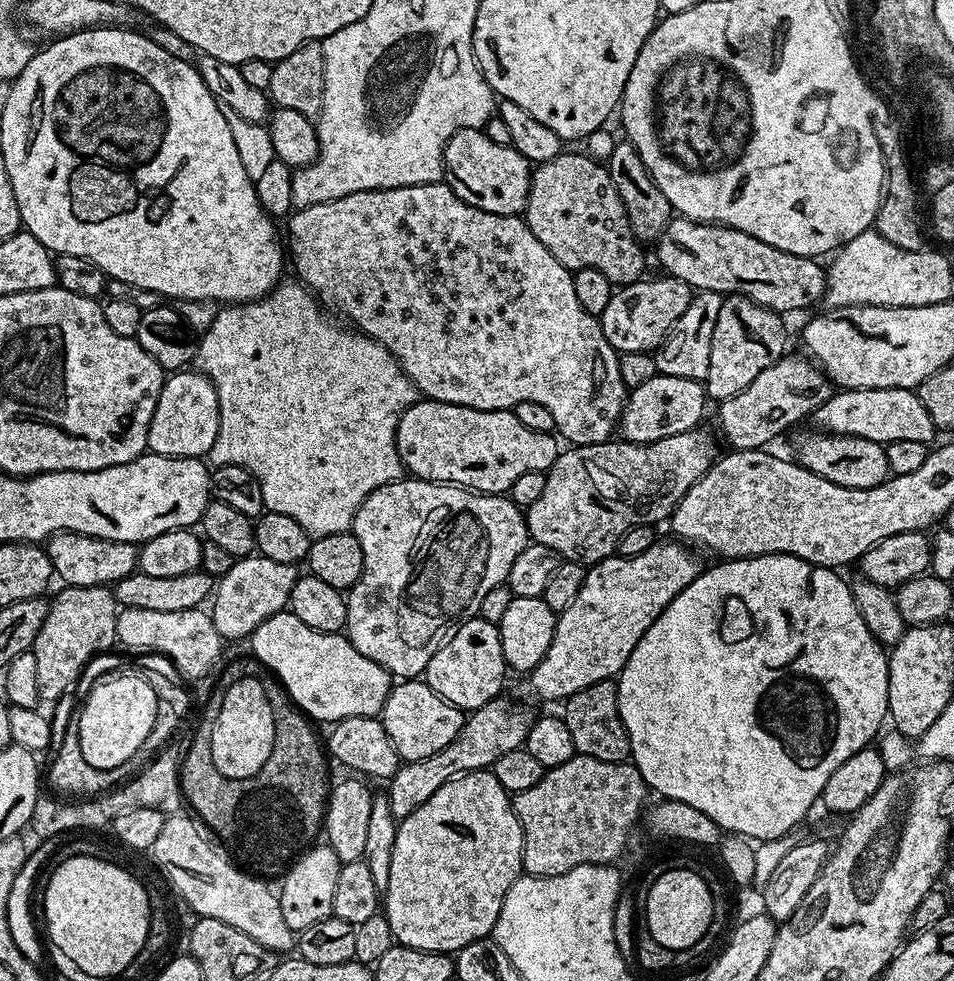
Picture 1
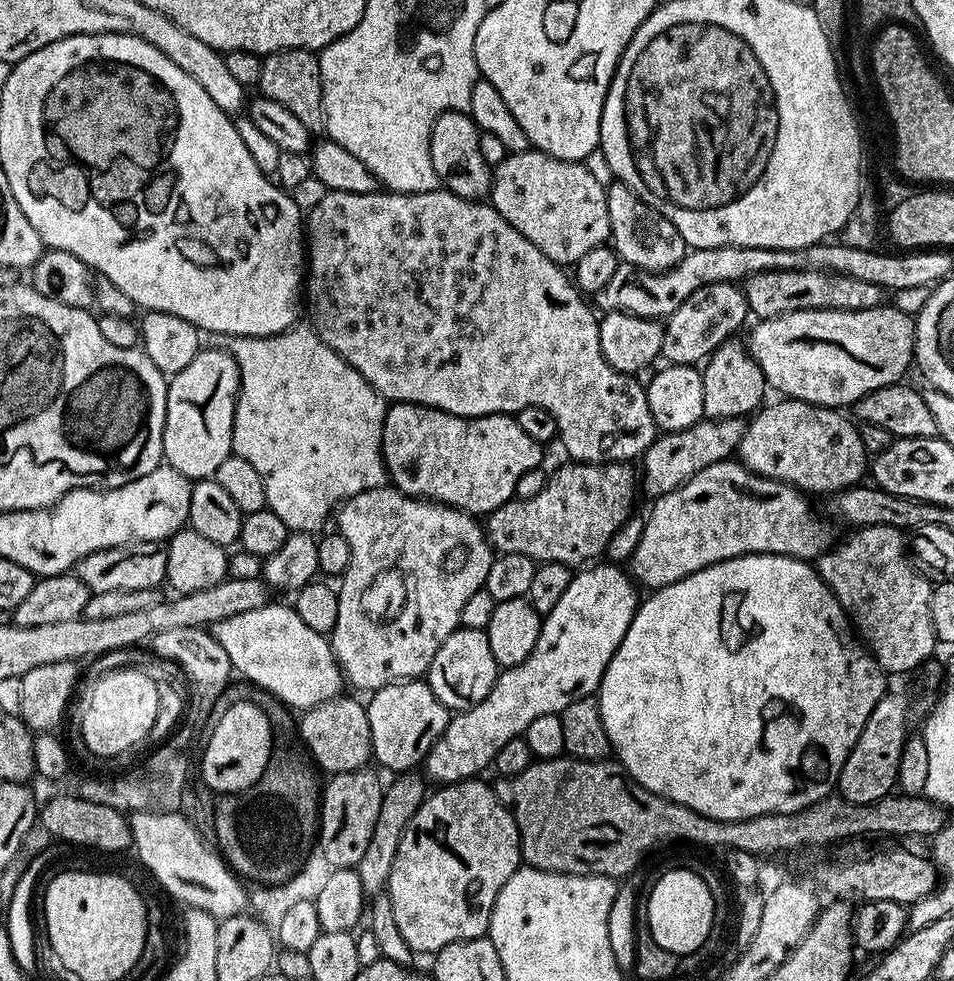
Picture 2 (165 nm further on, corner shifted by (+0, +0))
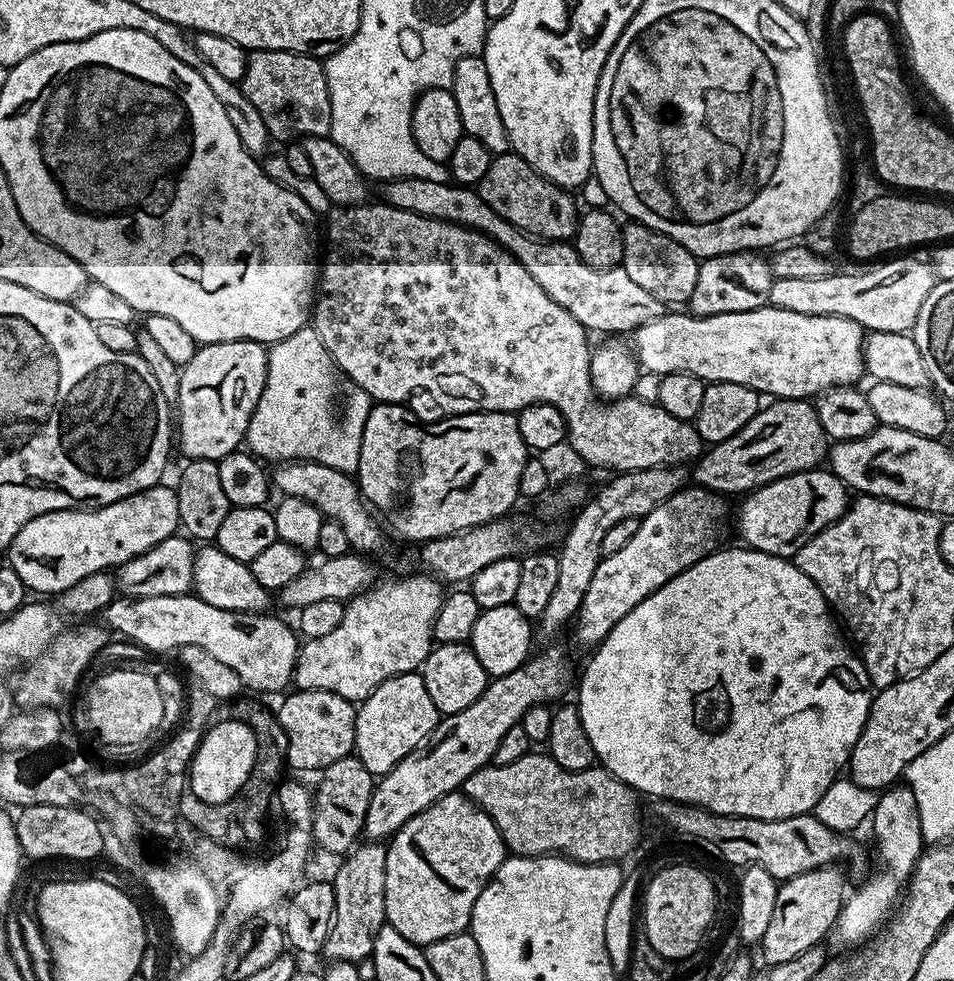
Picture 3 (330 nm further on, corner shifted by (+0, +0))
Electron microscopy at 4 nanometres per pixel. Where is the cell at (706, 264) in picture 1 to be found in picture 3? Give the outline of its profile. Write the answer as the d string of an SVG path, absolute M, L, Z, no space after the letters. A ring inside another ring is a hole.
M904 254L865 268L868 268L865 272L848 272L845 276L833 274L826 278L775 278L772 282L771 307L794 310L794 314L850 318L868 332L911 333L918 318L918 310L922 310L926 294L930 294L938 279L931 263L924 261L923 264L915 260L912 254Z

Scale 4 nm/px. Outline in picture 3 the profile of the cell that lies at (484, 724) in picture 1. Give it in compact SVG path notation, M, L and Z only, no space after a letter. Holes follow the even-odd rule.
M360 842L351 852L343 857L336 877L331 877L330 883L334 890L334 914L332 925L328 928L324 951L325 961L345 960L351 964L369 959L374 950L374 938L380 927L386 923L384 911L386 910L386 854L387 847L380 842Z

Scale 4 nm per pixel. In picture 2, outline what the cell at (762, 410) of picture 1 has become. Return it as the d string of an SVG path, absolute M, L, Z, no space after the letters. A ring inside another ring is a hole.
M734 416L725 420L699 420L694 426L677 432L664 432L657 435L651 446L645 450L642 463L642 492L648 498L670 494L678 486L682 486L698 470L706 470L706 466L714 466L714 462L729 459L737 451L744 433L745 421Z

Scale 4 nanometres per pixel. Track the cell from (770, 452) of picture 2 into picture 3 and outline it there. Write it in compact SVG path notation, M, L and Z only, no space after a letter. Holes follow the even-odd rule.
M773 399L765 403L760 412L738 430L738 434L726 438L726 442L711 445L691 465L690 480L693 485L717 494L747 494L778 478L823 465L829 451L830 440L824 434L815 403Z

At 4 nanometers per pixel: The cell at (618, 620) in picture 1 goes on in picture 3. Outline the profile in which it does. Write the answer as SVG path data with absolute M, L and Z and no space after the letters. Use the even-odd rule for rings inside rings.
M548 648L545 652L538 652L525 660L524 665L518 670L505 676L495 677L489 683L488 689L473 704L466 706L466 710L447 713L427 741L428 752L424 752L425 750L411 752L406 758L402 758L402 762L398 762L398 766L394 766L385 776L381 776L375 781L370 798L370 810L366 810L363 831L363 835L369 841L387 841L396 835L396 831L405 822L417 816L422 810L426 810L435 800L442 798L447 792L457 791L464 785L466 778L470 778L470 774L474 774L474 770L484 767L491 761L494 750L498 747L498 738L502 738L502 734L506 734L506 730L510 730L510 726L519 724L526 714L526 710L532 705L548 704L561 699L559 696L568 688L568 668L564 665L564 652L560 648Z

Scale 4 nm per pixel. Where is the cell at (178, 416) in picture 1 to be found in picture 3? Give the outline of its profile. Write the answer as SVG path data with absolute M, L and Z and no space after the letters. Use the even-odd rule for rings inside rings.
M235 340L234 342L222 342L221 344L205 344L197 347L194 358L183 365L180 374L180 385L178 386L178 398L174 401L174 420L178 425L178 448L185 452L188 460L215 460L220 461L222 457L229 456L237 451L245 443L244 435L248 429L250 418L258 406L258 398L262 398L262 390L266 386L266 370L268 369L268 348L259 344L256 340Z

